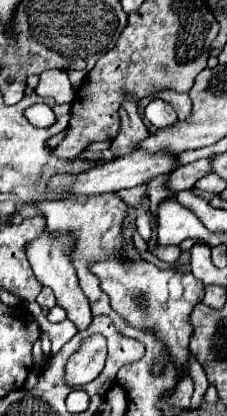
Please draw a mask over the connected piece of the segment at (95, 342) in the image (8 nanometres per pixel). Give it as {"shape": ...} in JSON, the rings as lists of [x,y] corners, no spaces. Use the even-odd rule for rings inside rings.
{"shape":[[[94,334],[83,340],[80,347],[70,355],[64,377],[70,387],[90,383],[105,365],[107,341],[100,334]]]}

